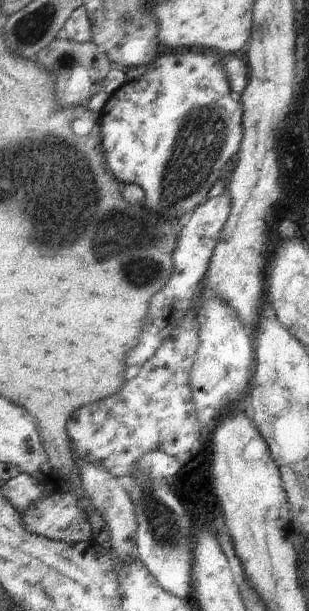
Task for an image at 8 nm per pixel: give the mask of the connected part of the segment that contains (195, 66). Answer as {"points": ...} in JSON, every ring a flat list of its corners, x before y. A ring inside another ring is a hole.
{"points":[[177,50,175,53,167,52,161,55,147,67,147,77,133,80,132,82,128,81,121,89,118,89,109,97,109,100,97,115,102,124,103,147,106,149,109,167,115,171,119,181,123,181,123,183,133,182,143,189,145,193,143,203,150,212,155,212,168,220,179,218,181,221,181,219,188,218,189,212,193,213,199,205,205,203,204,199,208,196,209,191,213,189,216,184,215,181,219,179,219,173,221,173,219,167,223,167,219,157,229,157,229,155,235,155,241,150,242,139,244,138,243,107,233,99,233,90,227,77,227,70,223,60,219,57,219,53]]}

